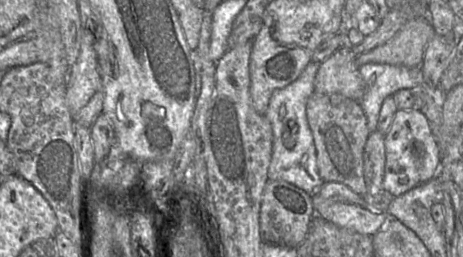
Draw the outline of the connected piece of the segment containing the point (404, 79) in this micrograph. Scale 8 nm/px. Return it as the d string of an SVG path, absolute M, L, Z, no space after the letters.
M367 63L359 68L366 83L365 94L359 102L367 120L369 132L377 130L381 106L388 96L401 89L417 90L425 84L420 67Z

